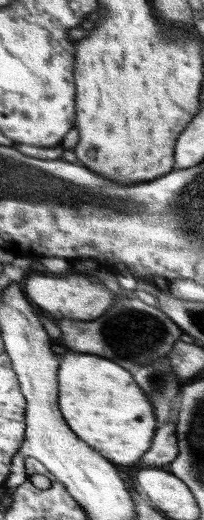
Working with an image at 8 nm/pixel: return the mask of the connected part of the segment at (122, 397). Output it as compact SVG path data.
M91 354L60 356L58 404L69 428L114 464L129 466L149 450L155 432L153 406L131 378L131 373L111 360Z

